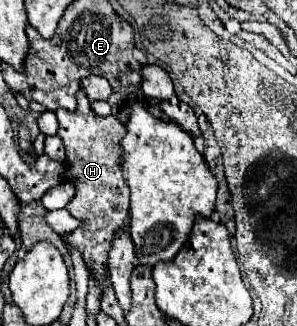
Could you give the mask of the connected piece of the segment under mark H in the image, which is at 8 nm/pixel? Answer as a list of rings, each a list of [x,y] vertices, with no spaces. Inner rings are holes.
[[[78,91],[78,107],[74,111],[60,109],[56,111],[56,117],[60,123],[58,137],[64,141],[66,147],[64,183],[72,183],[76,189],[74,197],[66,205],[66,211],[76,219],[86,221],[86,227],[78,227],[66,233],[64,243],[66,247],[78,249],[82,253],[82,259],[86,261],[86,267],[92,273],[96,285],[104,289],[104,283],[110,277],[108,253],[114,243],[114,235],[118,235],[118,227],[126,227],[128,223],[130,191],[118,167],[120,139],[124,137],[126,127],[114,115],[96,115],[82,91]]]

